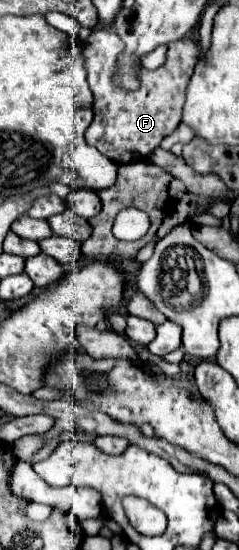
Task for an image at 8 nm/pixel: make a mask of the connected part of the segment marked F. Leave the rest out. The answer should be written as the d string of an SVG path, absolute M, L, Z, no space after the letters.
M96 28L90 32L84 56L88 84L94 94L94 120L86 130L86 142L100 150L116 164L130 164L132 160L146 160L162 142L164 136L172 134L182 120L182 106L186 100L186 86L198 62L198 40L178 40L168 46L164 66L158 70L140 70L142 86L136 92L120 92L110 80L118 54L124 44L112 28Z

